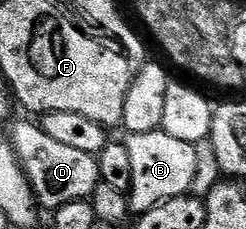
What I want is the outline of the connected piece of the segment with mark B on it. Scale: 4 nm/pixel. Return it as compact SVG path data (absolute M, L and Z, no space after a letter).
M163 130L133 132L126 143L130 150L130 171L134 173L132 191L128 193L128 207L133 213L148 212L162 202L191 193L194 176L198 174L194 144L182 142L182 138L170 138Z

